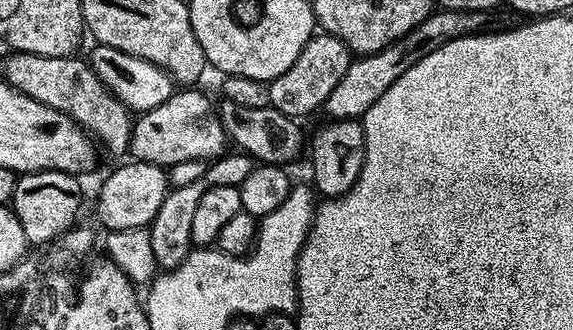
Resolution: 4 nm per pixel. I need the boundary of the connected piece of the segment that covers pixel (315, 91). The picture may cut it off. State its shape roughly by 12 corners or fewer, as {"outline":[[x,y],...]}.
{"outline":[[316,32],[268,84],[270,108],[304,119],[341,83],[351,50]]}

